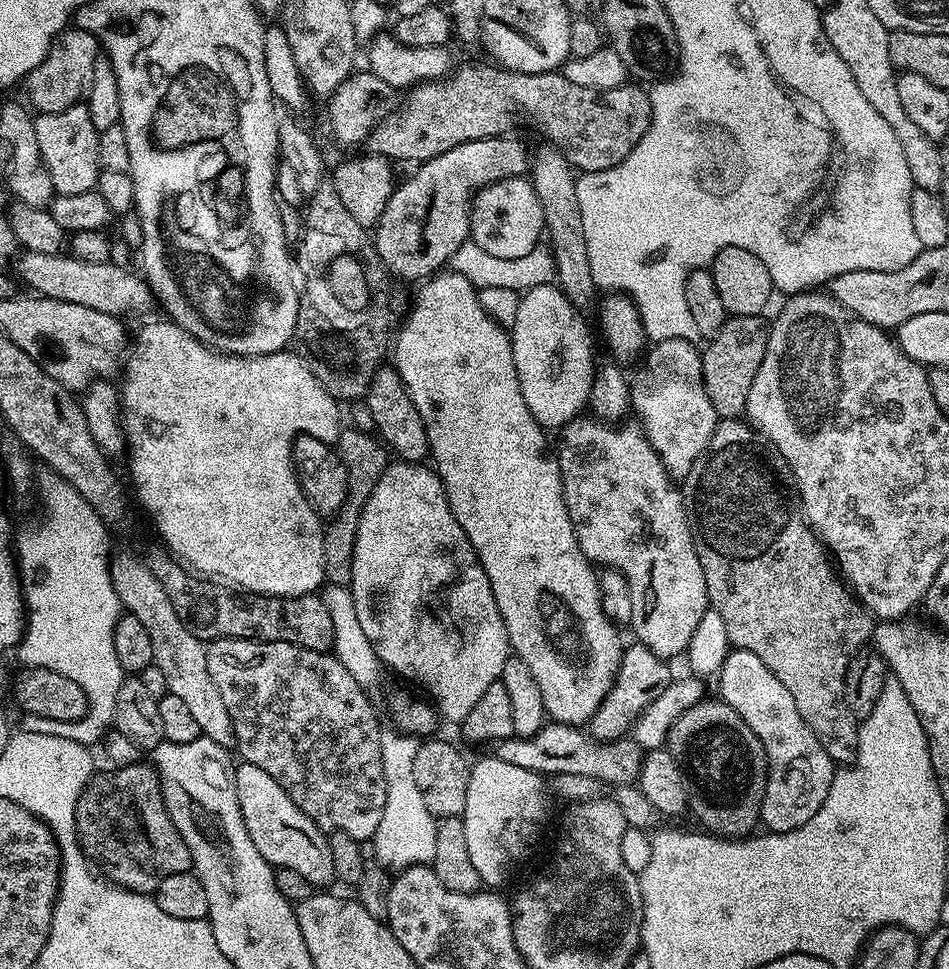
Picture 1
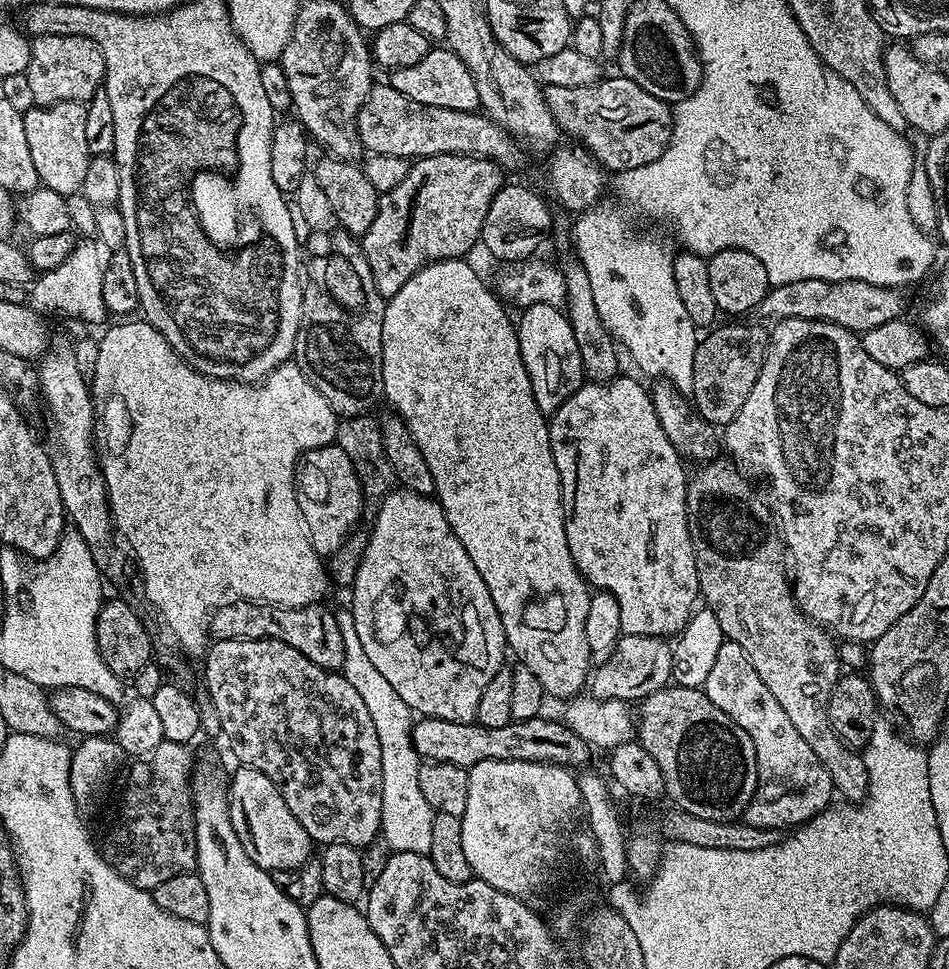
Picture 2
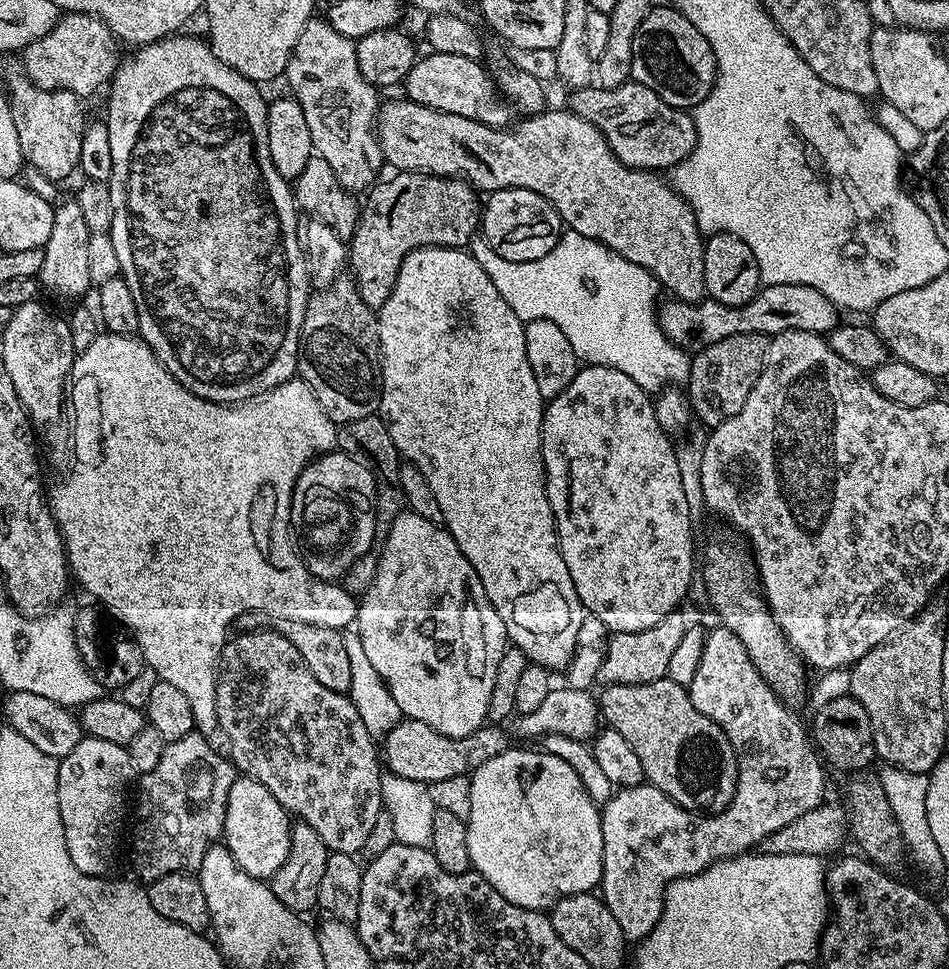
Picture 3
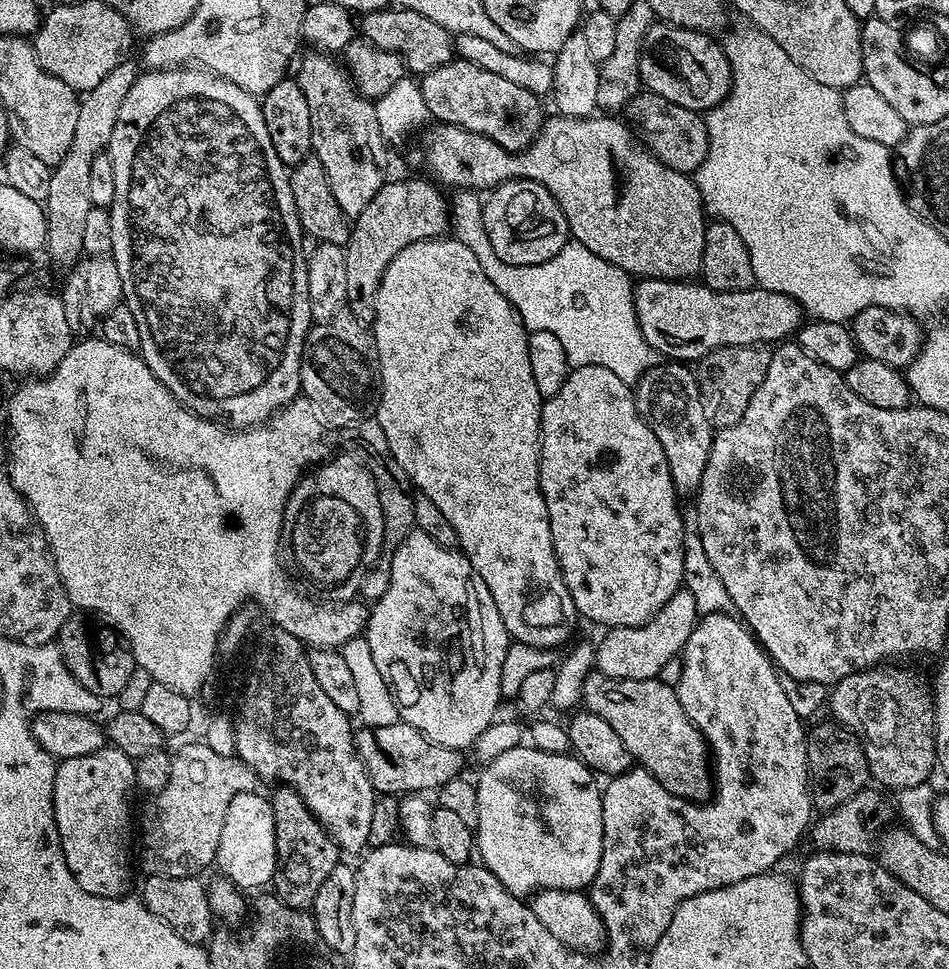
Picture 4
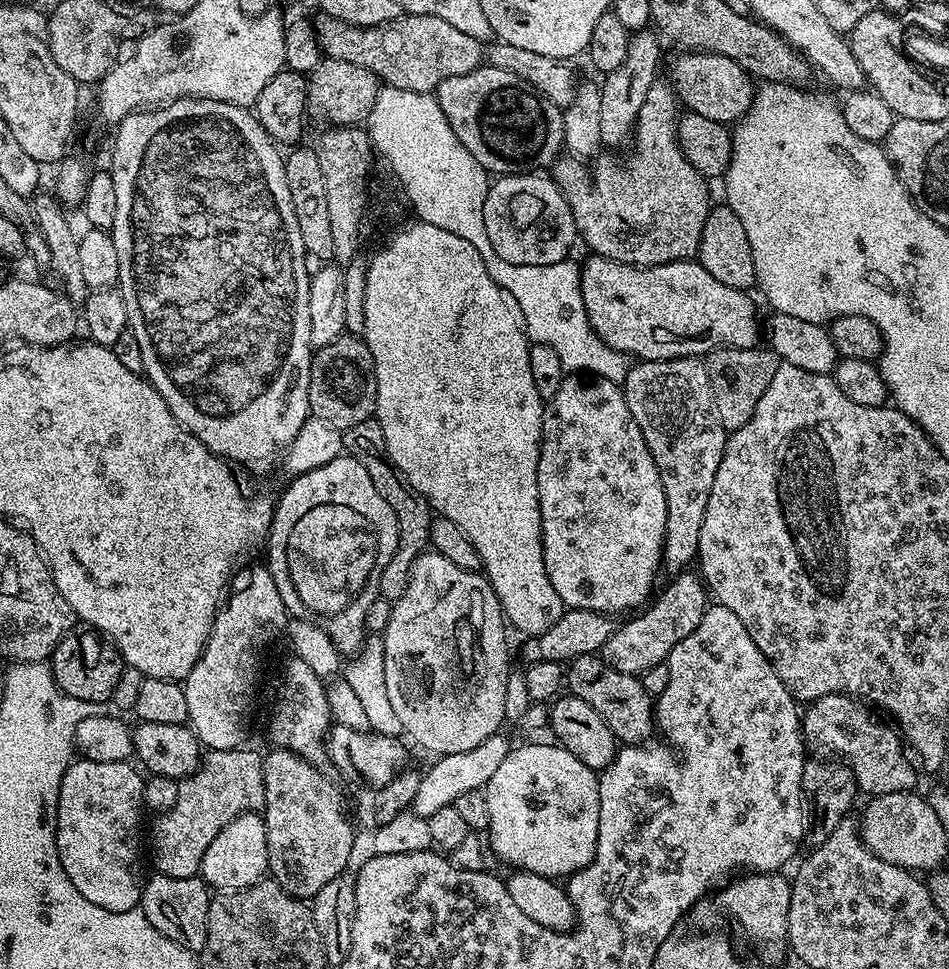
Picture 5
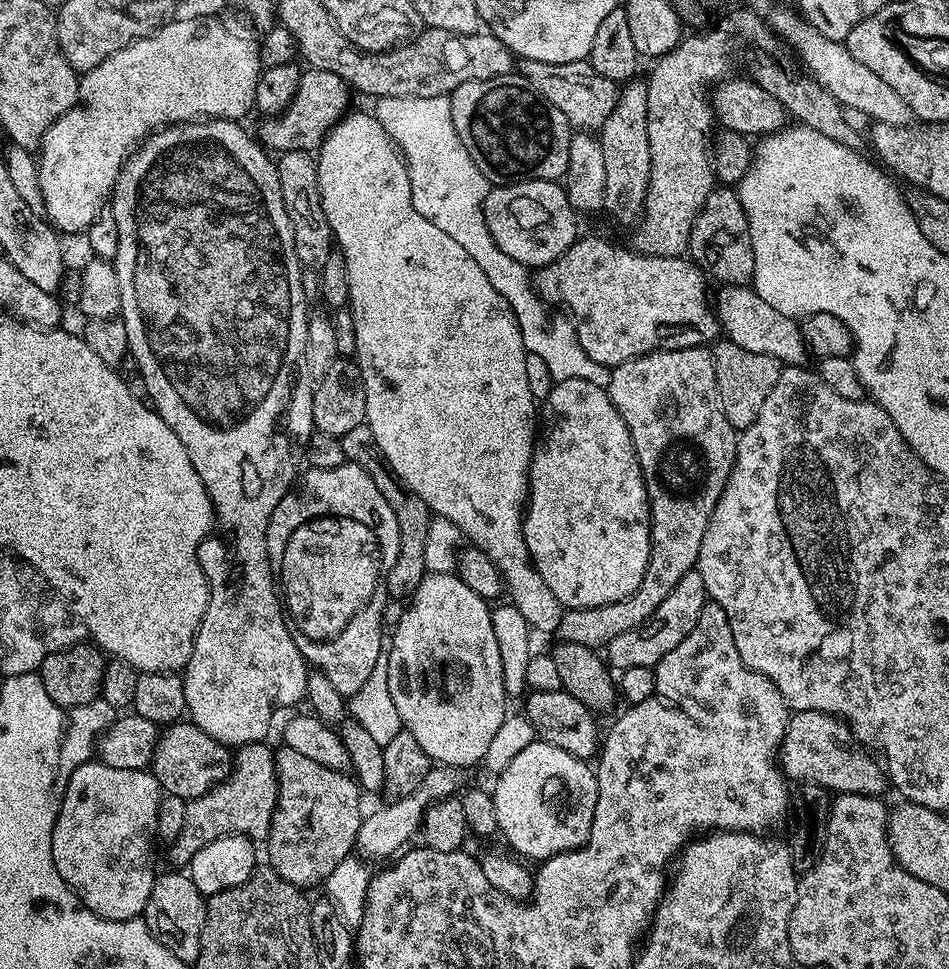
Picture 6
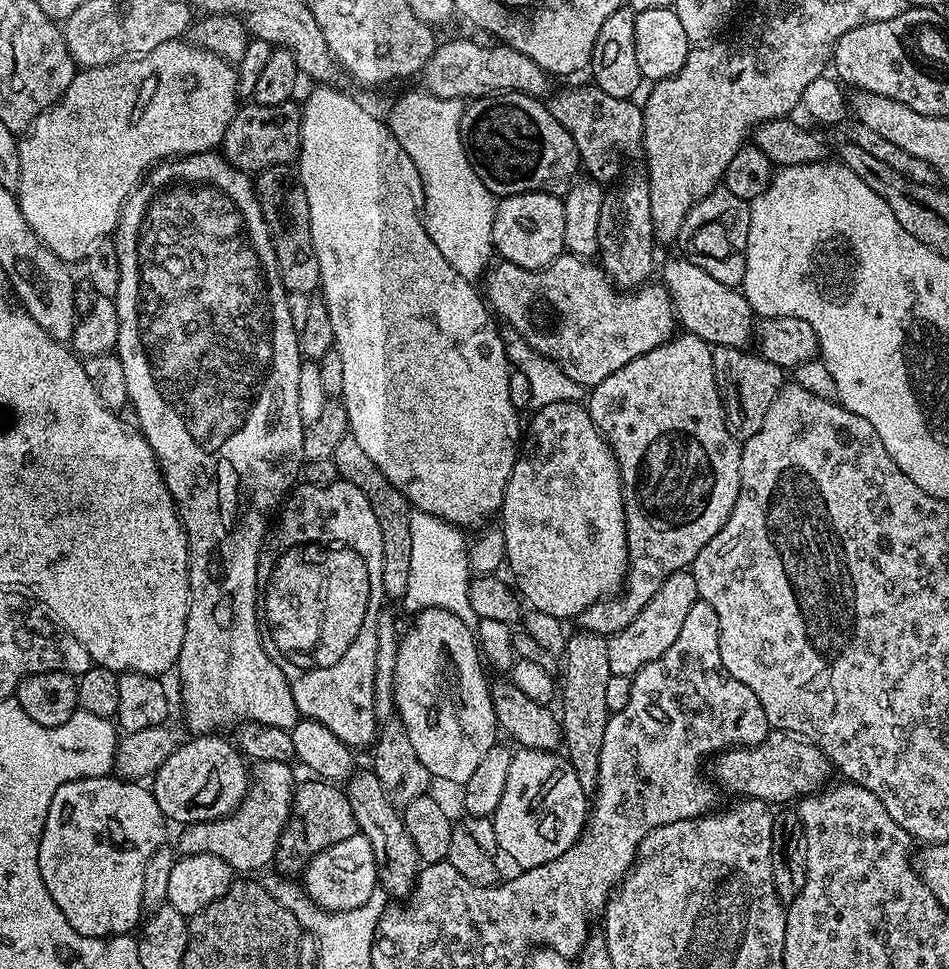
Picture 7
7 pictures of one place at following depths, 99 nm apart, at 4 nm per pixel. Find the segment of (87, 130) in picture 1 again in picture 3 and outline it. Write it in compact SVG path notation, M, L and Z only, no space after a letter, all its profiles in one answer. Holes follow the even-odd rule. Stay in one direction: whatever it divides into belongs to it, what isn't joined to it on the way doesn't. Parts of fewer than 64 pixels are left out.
M19 63L8 64L4 68L4 80L8 83L6 95L10 102L10 110L14 114L14 126L18 130L18 143L22 145L22 154L27 167L37 168L46 178L55 182L62 182L73 171L80 167L80 155L82 154L82 134L86 127L84 120L84 108L81 97L72 92L55 92L46 90L32 83L32 79L24 72Z

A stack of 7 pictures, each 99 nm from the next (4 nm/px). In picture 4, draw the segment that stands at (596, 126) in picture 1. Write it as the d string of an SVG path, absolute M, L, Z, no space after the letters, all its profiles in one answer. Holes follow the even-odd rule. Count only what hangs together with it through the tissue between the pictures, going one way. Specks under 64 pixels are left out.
M645 91L635 96L626 109L627 119L640 124L642 143L660 163L685 174L694 174L708 156L708 122L701 113Z

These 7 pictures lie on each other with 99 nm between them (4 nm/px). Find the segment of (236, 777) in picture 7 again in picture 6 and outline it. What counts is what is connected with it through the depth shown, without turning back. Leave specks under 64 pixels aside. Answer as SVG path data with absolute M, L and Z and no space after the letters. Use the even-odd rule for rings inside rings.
M176 722L165 732L168 733L165 736L163 733L156 741L150 771L167 795L177 796L186 802L194 801L200 796L205 796L215 784L227 778L228 773L232 771L233 753L195 724Z

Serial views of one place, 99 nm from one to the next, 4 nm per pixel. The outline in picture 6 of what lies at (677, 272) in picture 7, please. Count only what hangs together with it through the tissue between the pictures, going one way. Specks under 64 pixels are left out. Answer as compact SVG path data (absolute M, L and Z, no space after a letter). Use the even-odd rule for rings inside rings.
M724 286L714 296L714 311L721 333L734 346L750 354L766 354L779 360L784 366L804 366L810 360L808 345L804 342L801 325L791 316L778 314L766 302L756 296L748 286Z

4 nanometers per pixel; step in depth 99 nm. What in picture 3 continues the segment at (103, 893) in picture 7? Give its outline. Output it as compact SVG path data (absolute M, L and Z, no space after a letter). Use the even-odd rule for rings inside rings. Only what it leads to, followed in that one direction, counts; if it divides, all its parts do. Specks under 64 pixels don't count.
M85 735L70 750L70 754L59 757L58 770L58 810L62 814L62 826L66 838L66 850L70 850L70 862L82 870L82 874L90 874L101 878L116 864L116 847L120 844L120 831L124 828L124 815L130 812L130 788L128 783L134 780L132 763L127 747L114 742L106 742L106 738L94 738Z

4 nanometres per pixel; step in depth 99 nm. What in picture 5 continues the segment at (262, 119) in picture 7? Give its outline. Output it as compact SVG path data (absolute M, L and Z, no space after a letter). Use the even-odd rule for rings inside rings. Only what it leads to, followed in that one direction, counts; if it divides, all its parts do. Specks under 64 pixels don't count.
M324 56L314 71L307 73L307 115L316 120L325 120L328 126L360 126L367 121L370 110L378 98L382 81L370 70L354 66L354 62L342 62L342 58Z

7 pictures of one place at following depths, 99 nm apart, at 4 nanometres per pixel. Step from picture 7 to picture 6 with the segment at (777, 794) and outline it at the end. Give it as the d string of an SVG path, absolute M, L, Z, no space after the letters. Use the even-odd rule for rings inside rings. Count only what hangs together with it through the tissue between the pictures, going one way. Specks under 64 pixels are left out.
M798 712L789 719L787 728L784 729L784 739L780 745L778 753L779 763L782 771L789 781L800 780L805 785L817 784L828 790L832 794L862 794L863 796L879 797L880 791L886 788L886 772L881 761L875 755L871 756L871 751L863 747L854 747L854 740L851 735L832 736L832 728L828 725L829 717L823 712Z

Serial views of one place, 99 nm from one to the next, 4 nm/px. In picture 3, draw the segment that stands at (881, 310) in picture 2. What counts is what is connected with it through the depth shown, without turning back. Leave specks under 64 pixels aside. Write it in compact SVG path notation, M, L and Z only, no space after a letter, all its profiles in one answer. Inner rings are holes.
M769 284L761 287L750 302L737 308L719 304L711 298L694 304L679 298L668 298L665 304L663 301L659 305L658 319L660 329L664 331L668 340L685 350L699 350L714 342L722 342L722 338L730 338L734 334L757 332L769 338L790 330L827 334L841 323L842 316L836 305L830 302L830 298L826 298L812 286Z

